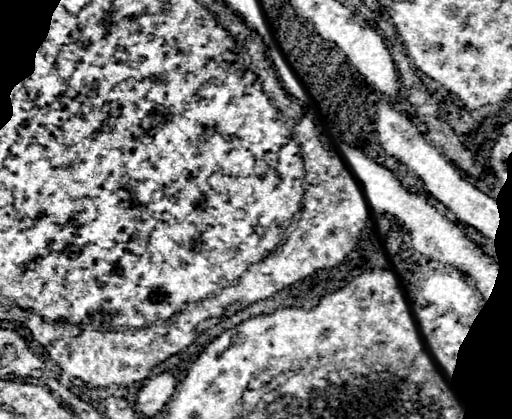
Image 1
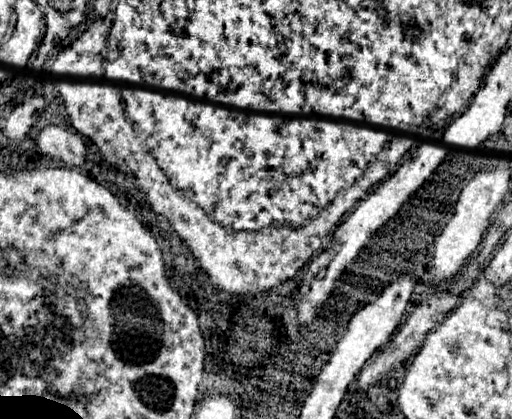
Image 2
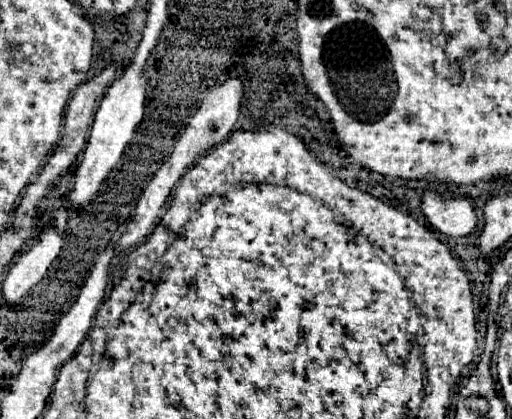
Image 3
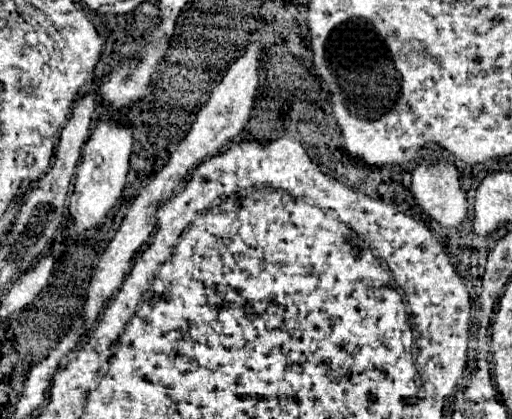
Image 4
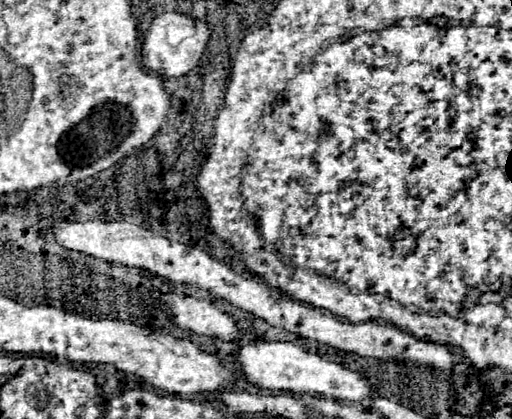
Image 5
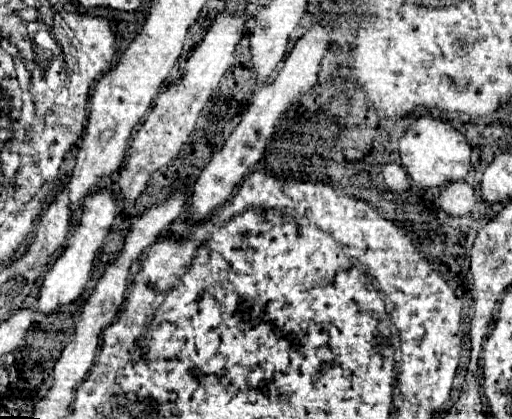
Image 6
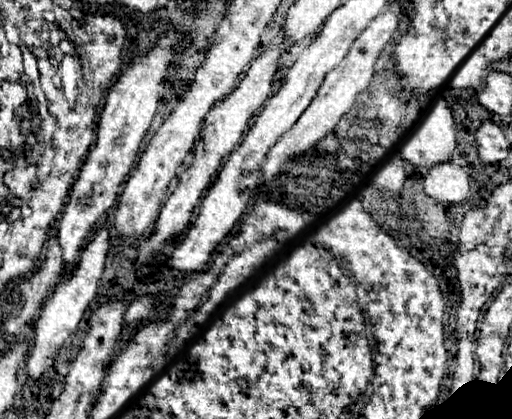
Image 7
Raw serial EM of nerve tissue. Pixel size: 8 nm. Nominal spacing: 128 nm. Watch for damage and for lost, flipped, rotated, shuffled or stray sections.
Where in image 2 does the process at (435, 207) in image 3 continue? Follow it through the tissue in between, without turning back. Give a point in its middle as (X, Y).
(57, 142)

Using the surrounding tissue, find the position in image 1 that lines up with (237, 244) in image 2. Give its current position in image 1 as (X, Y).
(301, 234)

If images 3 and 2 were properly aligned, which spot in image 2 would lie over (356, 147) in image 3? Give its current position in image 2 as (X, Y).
(148, 250)

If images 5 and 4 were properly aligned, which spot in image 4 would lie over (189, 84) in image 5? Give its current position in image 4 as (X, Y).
(393, 172)

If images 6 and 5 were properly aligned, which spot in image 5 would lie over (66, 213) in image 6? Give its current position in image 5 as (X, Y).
(301, 394)

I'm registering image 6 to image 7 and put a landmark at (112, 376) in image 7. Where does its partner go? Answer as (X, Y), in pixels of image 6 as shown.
(102, 364)

